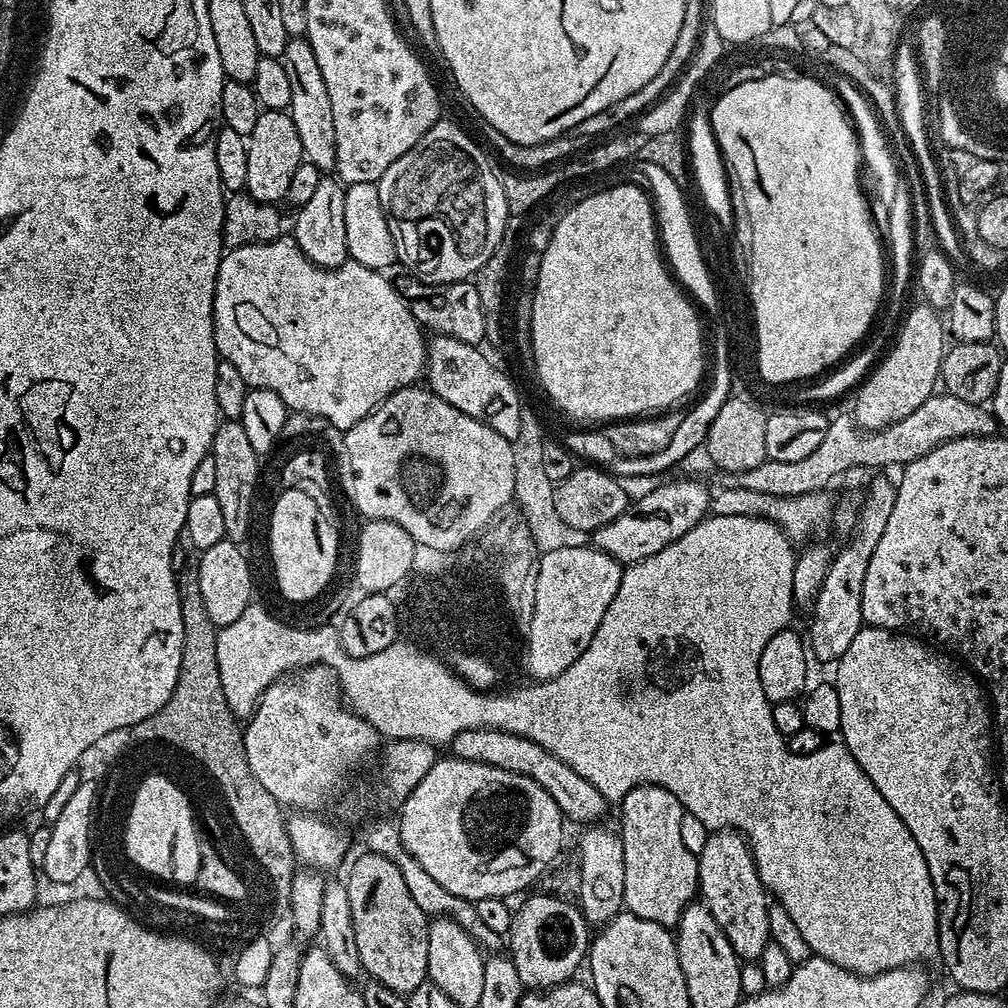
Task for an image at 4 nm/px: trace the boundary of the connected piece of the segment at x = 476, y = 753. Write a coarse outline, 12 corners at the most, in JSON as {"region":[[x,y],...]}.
{"region":[[497,728],[452,739],[451,755],[534,778],[569,821],[591,826],[610,805],[533,740]]}

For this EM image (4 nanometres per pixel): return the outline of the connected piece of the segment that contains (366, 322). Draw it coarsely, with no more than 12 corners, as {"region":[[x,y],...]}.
{"region":[[295,238],[220,257],[214,342],[333,429],[428,363],[383,271]]}

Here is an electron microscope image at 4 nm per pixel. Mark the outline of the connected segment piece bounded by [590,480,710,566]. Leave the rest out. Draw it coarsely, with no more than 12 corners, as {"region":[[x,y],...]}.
{"region":[[710,488],[650,489],[590,544],[622,566],[666,550],[709,512]]}

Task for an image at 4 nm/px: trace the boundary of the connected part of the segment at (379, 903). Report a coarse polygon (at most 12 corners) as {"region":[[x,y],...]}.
{"region":[[390,858],[346,875],[361,969],[390,990],[428,980],[429,917]]}

